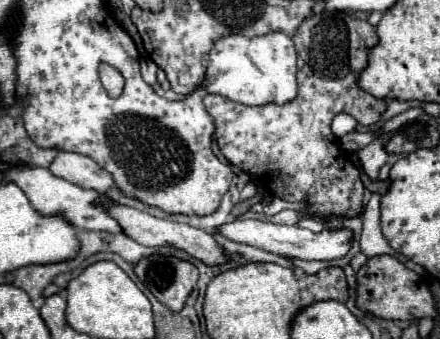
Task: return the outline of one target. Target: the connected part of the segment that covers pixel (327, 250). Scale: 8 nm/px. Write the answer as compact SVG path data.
M237 220L233 224L225 224L219 228L219 234L223 234L229 240L245 242L251 246L257 246L261 250L281 254L281 256L293 256L301 260L335 260L343 258L351 246L353 246L353 230L349 228L325 228L323 232L315 234L311 230L299 228L299 226L283 226L283 224L269 224L261 220Z

